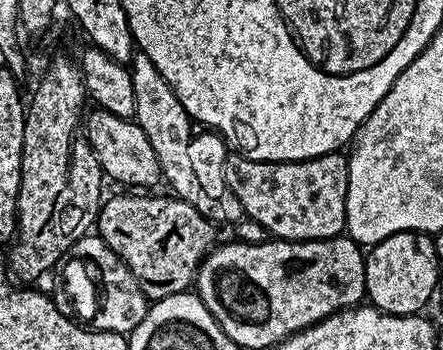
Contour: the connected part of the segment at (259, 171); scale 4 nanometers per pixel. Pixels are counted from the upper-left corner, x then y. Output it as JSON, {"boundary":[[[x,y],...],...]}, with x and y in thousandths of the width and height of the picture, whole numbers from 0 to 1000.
{"boundary":[[[526,434],[508,457],[508,509],[551,600],[551,620],[582,631],[619,683],[711,691],[718,680],[758,680],[779,657],[788,454],[777,437],[731,440],[682,463],[578,463],[542,434]]]}

